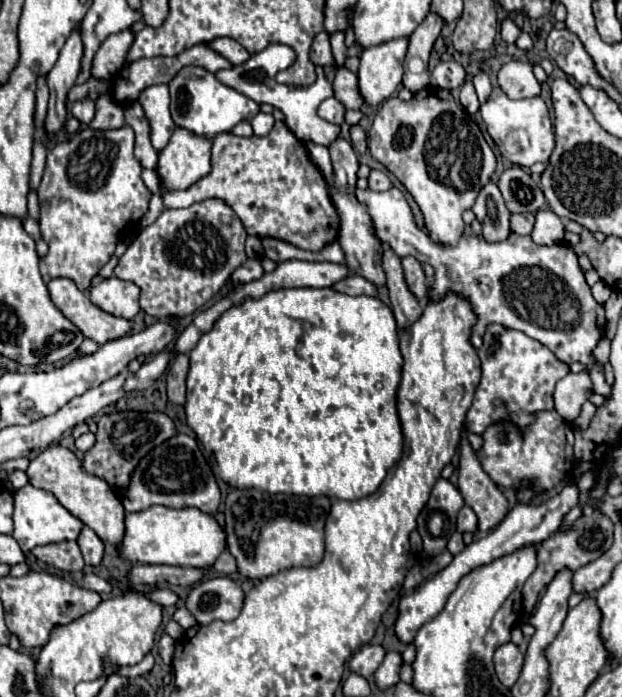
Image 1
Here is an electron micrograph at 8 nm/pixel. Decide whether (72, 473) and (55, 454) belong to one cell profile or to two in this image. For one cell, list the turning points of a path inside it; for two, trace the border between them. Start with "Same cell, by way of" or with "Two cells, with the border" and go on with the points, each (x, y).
Same cell, by way of (62, 465)

